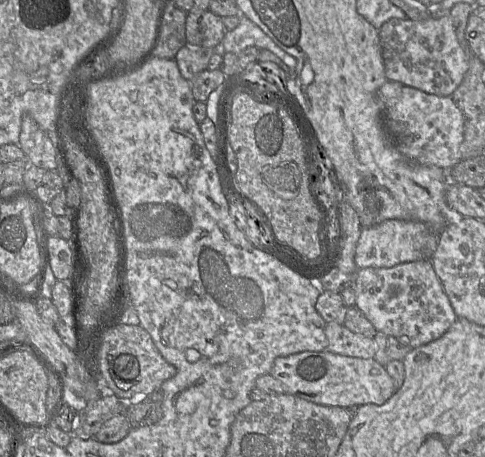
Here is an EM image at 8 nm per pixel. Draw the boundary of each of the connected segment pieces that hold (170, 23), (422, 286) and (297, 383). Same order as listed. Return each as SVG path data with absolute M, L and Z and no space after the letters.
M174 1L165 10L159 42L154 57L175 59L177 52L186 45L185 25L188 12L178 8Z
M430 260L405 262L390 268L361 268L352 276L352 286L356 293L356 307L377 332L391 335L412 349L440 338L458 318Z
M304 351L276 357L269 372L291 394L310 402L347 408L363 404L383 404L395 392L393 378L375 358L358 358L323 351Z

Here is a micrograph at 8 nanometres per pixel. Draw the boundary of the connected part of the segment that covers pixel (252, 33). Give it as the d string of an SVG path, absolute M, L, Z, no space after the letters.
M246 16L240 19L239 25L235 29L226 32L223 40L218 45L217 53L234 53L237 55L248 47L271 51L289 67L290 75L296 70L296 58L278 47L259 26Z

